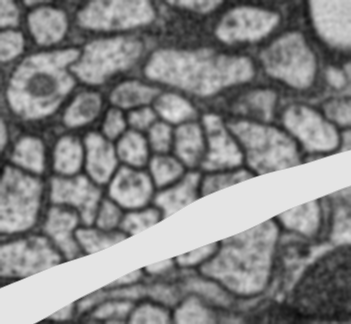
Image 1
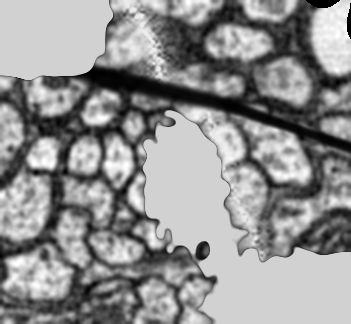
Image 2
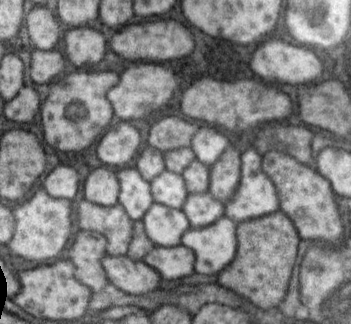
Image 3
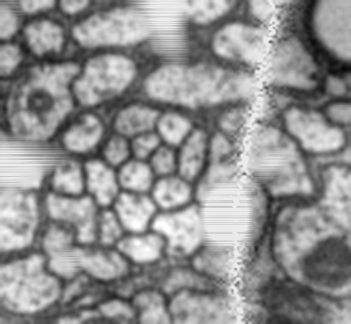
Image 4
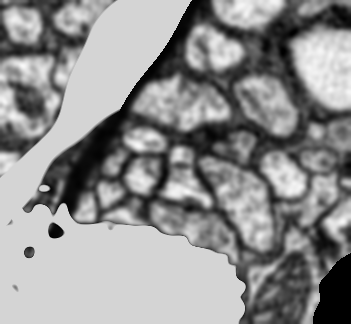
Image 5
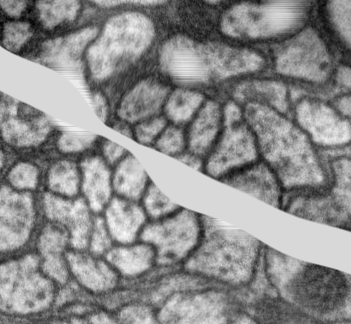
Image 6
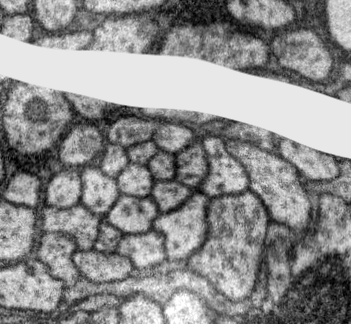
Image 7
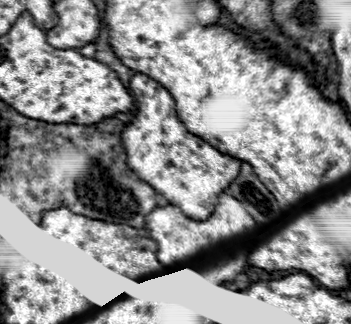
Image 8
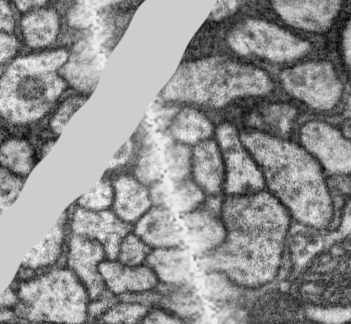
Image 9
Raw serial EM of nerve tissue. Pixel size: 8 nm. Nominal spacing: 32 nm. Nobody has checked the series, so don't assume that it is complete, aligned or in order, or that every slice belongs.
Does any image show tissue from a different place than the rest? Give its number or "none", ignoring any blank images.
8

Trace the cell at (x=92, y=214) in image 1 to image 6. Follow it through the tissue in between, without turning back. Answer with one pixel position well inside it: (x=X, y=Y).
(x=75, y=216)

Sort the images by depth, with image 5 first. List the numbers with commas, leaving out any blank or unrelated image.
5, 9, 1, 7, 2, 3, 6, 4

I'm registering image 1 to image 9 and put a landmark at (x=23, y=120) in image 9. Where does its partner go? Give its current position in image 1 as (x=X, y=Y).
(x=37, y=116)

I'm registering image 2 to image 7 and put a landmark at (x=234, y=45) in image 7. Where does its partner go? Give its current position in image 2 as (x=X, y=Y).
(x=212, y=84)

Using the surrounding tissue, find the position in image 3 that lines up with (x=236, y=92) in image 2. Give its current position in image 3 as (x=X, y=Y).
(x=282, y=114)

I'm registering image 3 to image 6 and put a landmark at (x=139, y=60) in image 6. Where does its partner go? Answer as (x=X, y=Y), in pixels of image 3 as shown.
(x=160, y=106)

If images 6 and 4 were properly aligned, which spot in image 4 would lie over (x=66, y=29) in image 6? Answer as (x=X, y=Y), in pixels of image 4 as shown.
(x=53, y=59)

